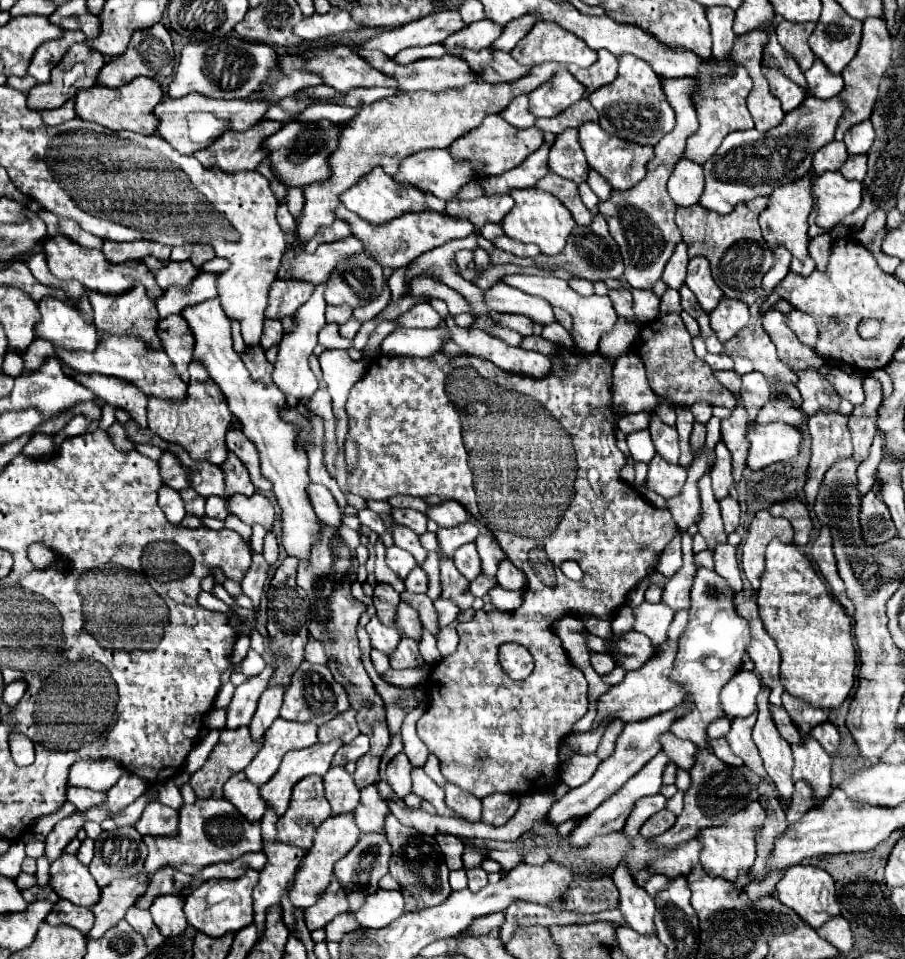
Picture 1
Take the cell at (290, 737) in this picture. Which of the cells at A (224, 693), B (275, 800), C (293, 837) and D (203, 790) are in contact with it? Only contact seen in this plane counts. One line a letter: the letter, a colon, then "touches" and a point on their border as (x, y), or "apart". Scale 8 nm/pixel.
A: apart
B: touches (282, 759)
C: apart
D: touches (254, 755)

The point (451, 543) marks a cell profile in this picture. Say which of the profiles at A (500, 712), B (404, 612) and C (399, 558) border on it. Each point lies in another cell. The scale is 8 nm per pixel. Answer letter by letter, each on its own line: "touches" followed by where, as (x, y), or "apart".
A: touches (476, 522)
B: apart
C: apart

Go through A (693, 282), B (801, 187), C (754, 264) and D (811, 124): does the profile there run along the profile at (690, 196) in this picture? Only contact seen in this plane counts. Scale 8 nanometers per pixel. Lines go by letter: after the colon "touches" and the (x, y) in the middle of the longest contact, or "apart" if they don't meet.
A: apart
B: apart
C: touches (687, 206)
D: touches (703, 183)

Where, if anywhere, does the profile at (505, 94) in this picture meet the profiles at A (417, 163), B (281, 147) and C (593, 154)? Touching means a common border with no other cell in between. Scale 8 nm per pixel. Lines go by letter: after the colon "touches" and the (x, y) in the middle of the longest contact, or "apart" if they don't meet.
A: touches (418, 152)
B: touches (327, 162)
C: apart

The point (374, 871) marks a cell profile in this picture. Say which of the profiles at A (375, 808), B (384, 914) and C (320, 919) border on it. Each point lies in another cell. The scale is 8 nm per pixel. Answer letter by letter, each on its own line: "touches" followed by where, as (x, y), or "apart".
A: touches (372, 831)
B: touches (364, 899)
C: touches (344, 890)

